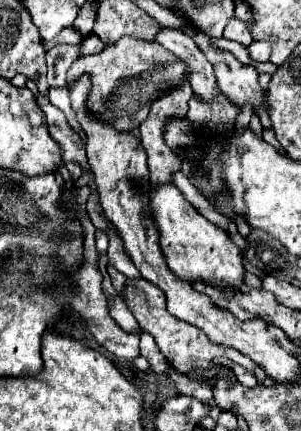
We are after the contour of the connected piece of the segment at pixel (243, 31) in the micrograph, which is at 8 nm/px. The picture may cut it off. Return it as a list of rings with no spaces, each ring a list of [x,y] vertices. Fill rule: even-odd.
[[[233,17],[233,19],[231,19],[231,23],[229,23],[229,27],[225,27],[223,37],[225,37],[225,39],[229,39],[229,41],[237,41],[237,43],[241,43],[243,47],[249,47],[249,45],[253,43],[247,23],[243,23],[243,21],[241,21],[241,19],[237,19],[237,17]]]

